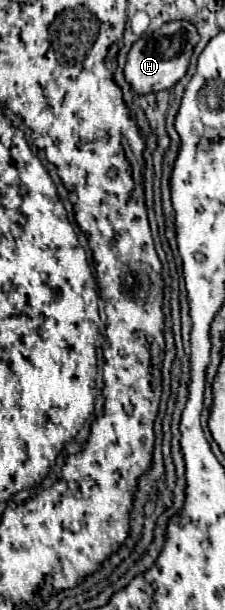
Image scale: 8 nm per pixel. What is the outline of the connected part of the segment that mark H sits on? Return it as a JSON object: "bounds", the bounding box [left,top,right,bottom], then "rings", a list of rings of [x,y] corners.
{"bounds":[124,20,200,94],"rings":[[[188,20],[168,22],[162,28],[158,28],[156,32],[142,36],[132,46],[126,68],[124,68],[126,80],[132,84],[132,90],[136,90],[140,94],[148,94],[148,92],[160,92],[160,90],[172,88],[186,74],[190,56],[198,42],[200,42],[200,32]]]}

